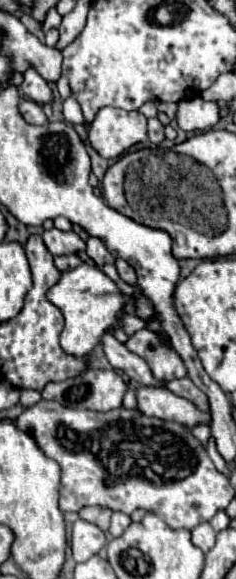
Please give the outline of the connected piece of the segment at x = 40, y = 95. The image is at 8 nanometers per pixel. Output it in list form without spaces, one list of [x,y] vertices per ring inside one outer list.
[[[28,69],[24,73],[24,83],[22,83],[20,91],[22,91],[24,97],[28,97],[28,99],[32,99],[32,101],[36,101],[40,105],[46,105],[46,103],[52,105],[52,99],[54,99],[52,89],[34,69]]]

